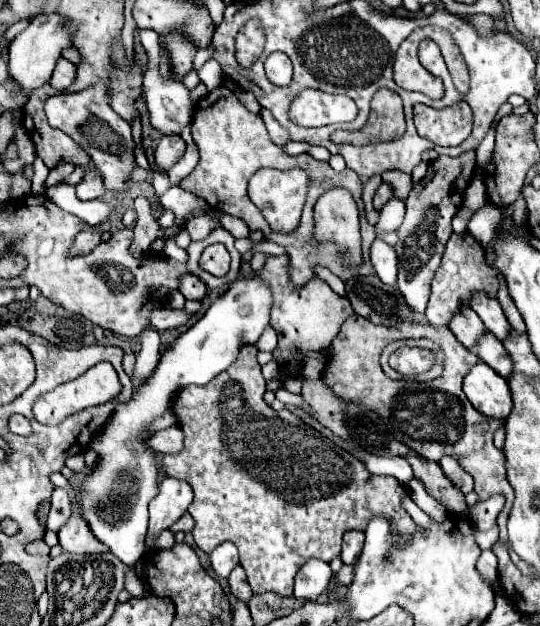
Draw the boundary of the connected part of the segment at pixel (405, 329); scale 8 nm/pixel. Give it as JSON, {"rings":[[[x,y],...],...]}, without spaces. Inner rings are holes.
{"rings":[[[349,317],[339,335],[335,337],[335,341],[331,343],[331,357],[329,357],[329,363],[327,363],[327,369],[323,373],[323,379],[333,387],[333,391],[349,401],[359,401],[359,405],[365,405],[369,409],[375,409],[385,423],[393,425],[393,435],[403,441],[407,447],[415,449],[415,453],[423,455],[425,459],[429,461],[439,461],[443,455],[451,455],[459,461],[459,465],[473,477],[475,481],[475,493],[479,495],[479,501],[485,501],[489,499],[491,495],[503,495],[505,497],[505,507],[501,509],[499,517],[497,517],[497,525],[499,525],[499,539],[501,541],[509,541],[507,539],[507,519],[509,519],[509,511],[511,511],[511,505],[513,505],[513,489],[507,481],[507,475],[505,475],[505,457],[503,457],[503,451],[497,449],[493,445],[493,433],[501,427],[501,421],[499,419],[489,419],[489,417],[483,417],[477,409],[473,409],[473,405],[467,401],[461,385],[463,385],[463,377],[471,371],[471,367],[479,363],[479,357],[467,349],[463,349],[463,345],[459,345],[459,341],[455,341],[455,335],[447,329],[447,327],[431,327],[431,325],[421,325],[417,321],[397,321],[395,325],[373,325],[371,321],[363,319],[363,317]],[[417,337],[429,337],[431,341],[439,343],[443,353],[445,353],[445,361],[443,361],[443,375],[439,379],[433,379],[429,381],[427,385],[425,383],[409,383],[409,381],[393,381],[389,379],[383,369],[381,369],[381,363],[379,363],[379,357],[381,357],[381,351],[391,343],[391,341],[397,341],[397,339],[417,339]]]}

